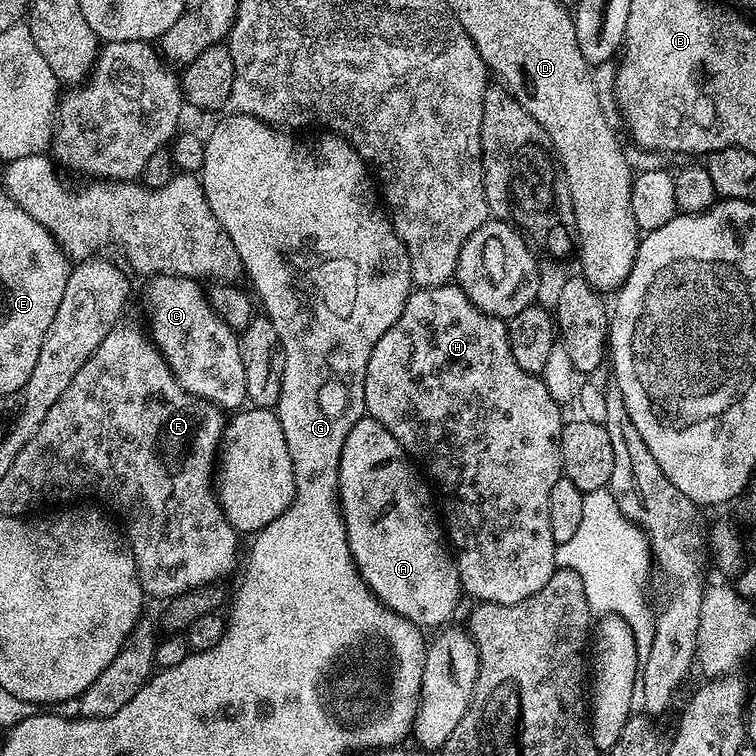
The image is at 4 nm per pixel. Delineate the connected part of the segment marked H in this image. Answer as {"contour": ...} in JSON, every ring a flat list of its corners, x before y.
{"contour":[[449,282,449,283,447,283,447,284,443,284,443,285,442,285,442,286,438,286,438,287,437,287,437,288,416,288,416,289,415,289,415,290,413,290,413,292,411,292,411,294,409,294,409,295,408,295,408,301,407,301,407,302,406,302,406,306,405,306,405,307,404,307,404,309,403,309,403,310,402,310,402,314,401,314,401,315,400,315,400,317,399,317,399,318,398,318,398,322,394,322,394,326,390,326,390,330,386,330,386,334,382,334,382,338,378,338,378,342,377,342,377,343,376,343,376,345,375,345,375,346,374,346,374,350,373,350,373,351,372,351,372,353,371,353,371,354,370,354,370,362,369,362,369,363,368,363,368,365,367,365,367,366,366,366,366,382,365,382,365,383,364,383,364,411,365,411,365,413,367,413,367,415,370,415,370,416,372,416,372,417,373,417,373,418,374,418,374,419,376,419,376,420,377,420,377,421,378,421,378,423,380,423,380,424,381,424,381,425,382,425,382,426,383,426,383,428,385,428,385,429,386,429,386,430,390,430,390,434,391,434,391,435,392,435,392,436,393,436,393,438,395,438,395,440,396,440,396,441,397,441,397,442,398,442,398,443,399,443,399,444,400,444,400,445,402,445,402,446,403,446,403,448,404,448,404,451,405,451,405,452,407,452,407,453,408,453,408,455,409,455,409,457,411,457,411,459,412,459,412,460,413,460,413,461,415,461,415,463,416,463,416,464,417,464,417,465,419,465,419,467,420,467,420,468,421,468,421,469,423,469,423,471,424,471,424,472,425,472,425,473,426,473,426,476,427,476,427,479,428,479,428,480,429,480,429,481,431,481,431,483,432,483,432,484,433,484,433,485,434,485,434,488,435,488,435,484,434,484,434,483,436,483,436,488,437,488,437,489,436,489,436,488,435,488,435,491,436,491,436,492,437,492,437,493,438,493,438,496,439,496,439,492,438,492,438,491,440,491,440,496,441,496,441,498,442,498,442,499,444,499,444,512,443,512,443,508,442,508,442,520,443,520,443,523,444,523,444,524,445,524,445,525,446,525,446,536,447,536,447,539,448,539,448,540,449,540,449,541,450,541,450,544,451,544,451,547,452,547,452,548,453,548,453,549,454,549,454,559,455,559,455,562,456,562,456,568,457,568,457,569,458,569,458,571,459,571,459,572,460,572,460,586,461,586,461,589,463,589,463,591,464,591,464,592,465,592,465,593,467,593,467,595,468,595,468,592,469,592,469,594,470,594,470,595,472,595,472,596,473,596,473,598,474,598,474,599,473,599,473,601,476,601,476,602,483,602,483,603,486,603,486,604,517,604,517,603,518,603,518,602,522,602,522,598,530,598,530,594,538,594,538,590,542,590,542,586,546,586,546,582,550,582,550,578,551,578,551,577,552,577,552,575,554,575,554,573,556,573,556,570,557,570,557,564,556,564,556,547,557,547,557,545,556,545,556,543,555,543,555,542,554,542,554,533,553,533,553,532,552,532,552,531,551,531,551,530,550,530,550,490,551,490,551,488,553,488,553,487,554,487,554,482,558,482,558,478,559,478,559,477,560,477,560,475,562,475,562,469,561,469,561,467,560,467,560,439,561,439,561,438,562,438,562,430,563,430,563,429,564,429,564,425,565,425,565,423,566,423,566,416,563,416,563,414,562,414,562,413,560,413,560,412,563,412,563,411,562,411,562,408,561,408,561,405,558,405,558,404,556,404,556,403,555,403,555,402,554,402,554,398,550,398,550,390,546,390,546,386,545,386,545,385,544,385,544,381,543,381,543,379,541,379,541,377,540,377,540,376,532,376,532,375,531,375,531,374,529,374,529,373,528,373,528,372,527,372,527,371,526,371,526,370,522,370,522,369,521,369,521,368,520,368,520,367,519,367,519,366,518,366,518,362,514,362,514,354,510,354,510,346,509,346,509,345,508,345,508,325,507,325,507,323,505,323,505,321,504,321,504,320,503,320,503,319,500,319,500,318,498,318,498,317,494,317,494,316,491,316,491,315,490,315,490,314,488,314,488,313,484,313,484,312,483,312,483,311,482,311,482,310,480,310,480,309,479,309,479,308,478,308,478,306,476,306,476,305,475,305,475,304,474,304,474,302,472,302,472,301,471,301,471,300,470,300,470,298,468,298,468,297,467,297,467,295,466,295,466,293,464,293,464,292,463,292,463,290,462,290,462,289,461,289,461,288,460,288,460,287,459,287,459,286,457,286,457,285,456,285,456,284,455,284,455,283,452,283,452,282]]}

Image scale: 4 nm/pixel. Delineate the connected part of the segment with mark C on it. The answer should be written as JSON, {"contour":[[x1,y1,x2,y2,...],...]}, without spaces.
{"contour":[[154,276,148,284,148,324,147,331,152,337,156,349,166,358,174,378,190,394,208,400,221,410,240,410,245,407,246,370,242,366,240,338,230,325,222,322,218,314,210,306,207,291,199,288,197,281,191,276]]}

